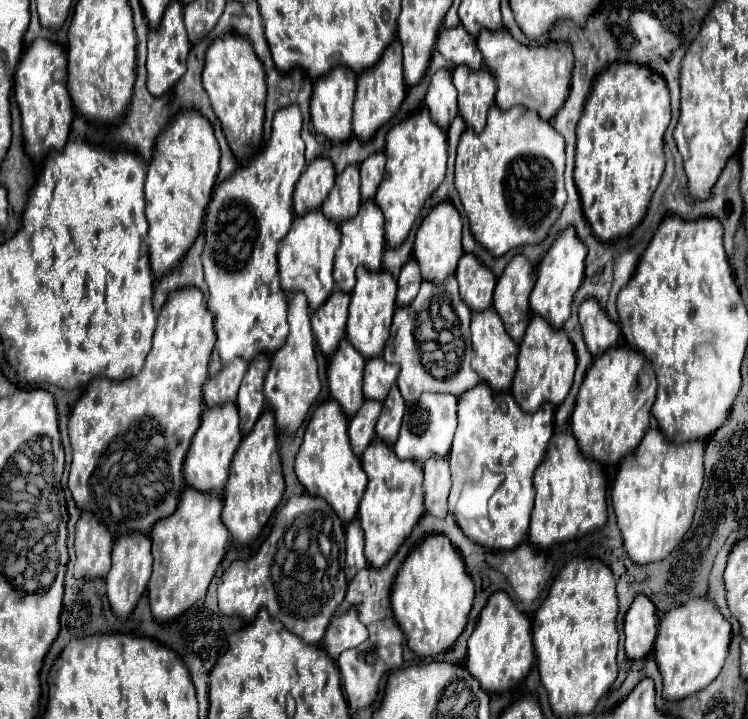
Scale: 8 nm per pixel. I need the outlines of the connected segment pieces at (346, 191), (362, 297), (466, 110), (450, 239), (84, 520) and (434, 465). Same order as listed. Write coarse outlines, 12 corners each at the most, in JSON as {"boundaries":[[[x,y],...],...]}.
{"boundaries":[[[347,166],[321,212],[343,222],[361,208],[359,168]],[[357,272],[347,340],[381,356],[395,312],[391,272]],[[453,68],[459,114],[483,130],[495,98],[487,70]],[[451,202],[421,222],[413,254],[423,280],[443,284],[463,256]],[[91,512],[75,532],[75,578],[111,568],[113,538]],[[431,458],[425,472],[425,510],[449,514],[451,470],[447,458]]]}

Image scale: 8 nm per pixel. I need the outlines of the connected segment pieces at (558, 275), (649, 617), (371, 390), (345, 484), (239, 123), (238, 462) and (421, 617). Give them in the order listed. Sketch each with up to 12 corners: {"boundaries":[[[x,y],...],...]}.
{"boundaries":[[[559,234],[539,264],[531,310],[563,328],[585,278],[585,244]],[[637,596],[625,616],[629,660],[651,654],[655,604]],[[367,360],[363,394],[383,402],[399,376],[397,364]],[[323,402],[307,424],[295,474],[349,524],[367,476],[347,416]],[[245,36],[209,46],[207,90],[233,154],[263,140],[267,84]],[[271,410],[241,440],[221,520],[259,538],[285,482]],[[447,536],[403,562],[391,608],[419,656],[447,652],[473,580]]]}

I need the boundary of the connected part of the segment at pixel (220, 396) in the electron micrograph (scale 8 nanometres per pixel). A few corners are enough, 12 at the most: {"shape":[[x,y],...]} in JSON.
{"shape":[[235,358],[203,386],[205,404],[235,402],[247,362]]}

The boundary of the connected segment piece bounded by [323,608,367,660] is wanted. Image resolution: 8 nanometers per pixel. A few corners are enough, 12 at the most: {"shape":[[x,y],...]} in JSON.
{"shape":[[355,608],[335,616],[323,640],[333,660],[367,640]]}

